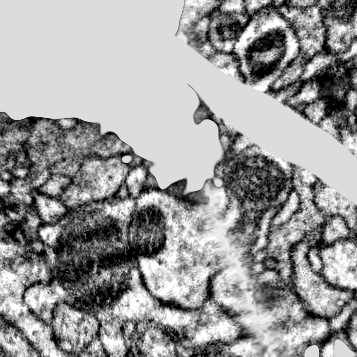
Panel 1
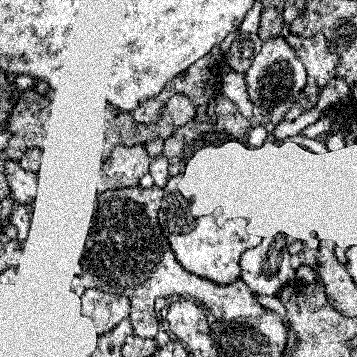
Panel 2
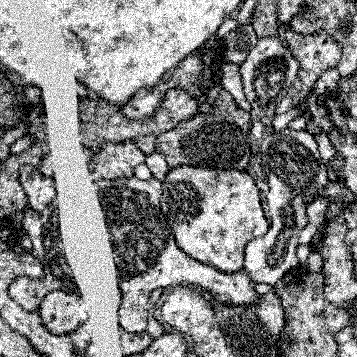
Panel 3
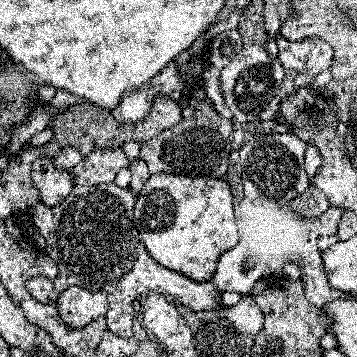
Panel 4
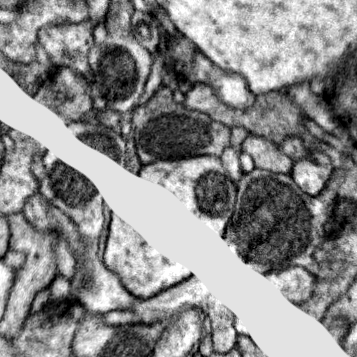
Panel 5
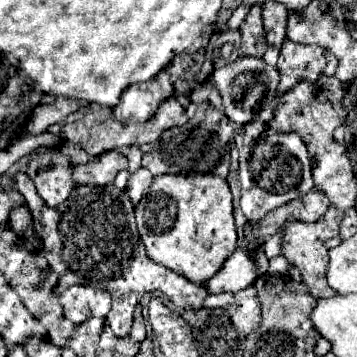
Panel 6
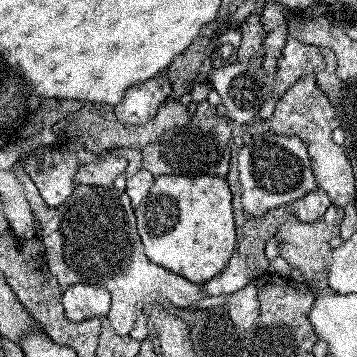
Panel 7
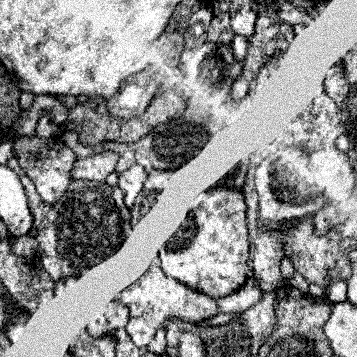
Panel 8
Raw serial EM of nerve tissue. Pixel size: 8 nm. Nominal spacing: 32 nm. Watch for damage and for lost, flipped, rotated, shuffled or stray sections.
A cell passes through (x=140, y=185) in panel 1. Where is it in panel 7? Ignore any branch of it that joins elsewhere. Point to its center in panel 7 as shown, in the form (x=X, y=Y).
(x=139, y=185)

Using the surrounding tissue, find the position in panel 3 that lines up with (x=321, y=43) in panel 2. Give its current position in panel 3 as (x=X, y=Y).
(x=320, y=39)

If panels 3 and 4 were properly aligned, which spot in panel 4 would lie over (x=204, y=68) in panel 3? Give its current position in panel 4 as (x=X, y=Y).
(x=186, y=74)

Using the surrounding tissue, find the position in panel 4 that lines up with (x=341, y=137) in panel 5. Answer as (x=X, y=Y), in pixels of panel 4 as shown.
(x=18, y=141)

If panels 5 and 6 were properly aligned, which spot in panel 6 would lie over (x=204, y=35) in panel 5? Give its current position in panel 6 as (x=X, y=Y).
(x=162, y=48)

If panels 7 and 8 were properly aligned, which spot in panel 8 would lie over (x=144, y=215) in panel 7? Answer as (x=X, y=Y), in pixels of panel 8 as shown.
(x=138, y=210)

